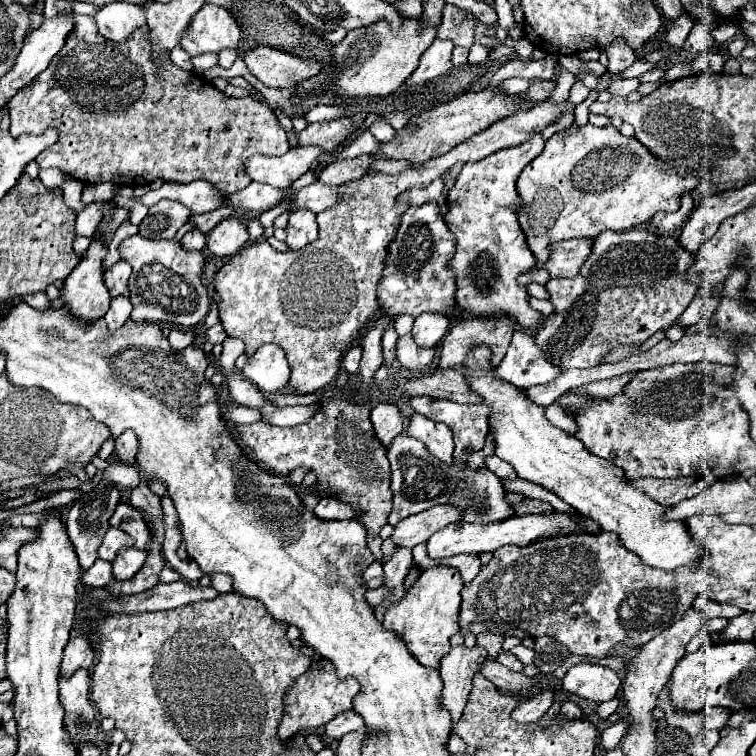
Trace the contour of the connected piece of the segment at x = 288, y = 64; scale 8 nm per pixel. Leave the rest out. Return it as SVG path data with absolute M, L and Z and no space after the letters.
M253 46L245 52L245 64L255 78L259 78L269 88L295 86L319 74L315 60L303 60L287 52L275 50L271 46Z

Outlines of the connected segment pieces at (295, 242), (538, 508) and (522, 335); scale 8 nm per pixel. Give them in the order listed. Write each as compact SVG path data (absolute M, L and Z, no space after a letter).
M297 210L289 214L289 224L285 228L287 232L287 246L293 250L299 250L313 242L319 234L319 226L315 220L315 214L309 210Z
M527 498L527 500L523 500L521 504L517 504L513 510L515 510L517 514L525 516L525 514L545 514L545 512L549 512L549 510L553 510L553 508L551 508L551 504L547 504L547 502Z
M515 330L513 342L511 342L505 358L501 360L501 364L495 368L495 372L497 372L497 376L515 384L517 388L527 390L529 386L545 384L545 382L557 378L557 374L561 370L557 370L557 366L549 366L549 362L545 362L545 356L541 354L541 350L537 350L531 334L527 334L523 330Z

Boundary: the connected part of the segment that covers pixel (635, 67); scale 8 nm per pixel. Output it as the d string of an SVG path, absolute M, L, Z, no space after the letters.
M644 59L637 60L633 65L624 70L621 73L622 78L638 78L645 72L651 70L654 67L653 63L650 63Z

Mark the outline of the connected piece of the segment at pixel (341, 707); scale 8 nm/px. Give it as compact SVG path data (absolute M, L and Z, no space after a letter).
M323 660L321 670L309 670L297 682L291 686L289 694L285 694L285 712L277 728L277 736L281 742L287 742L293 738L293 734L301 734L309 728L319 728L327 724L335 714L351 710L353 708L353 698L359 694L359 682L355 678L345 678L339 680L331 662Z

